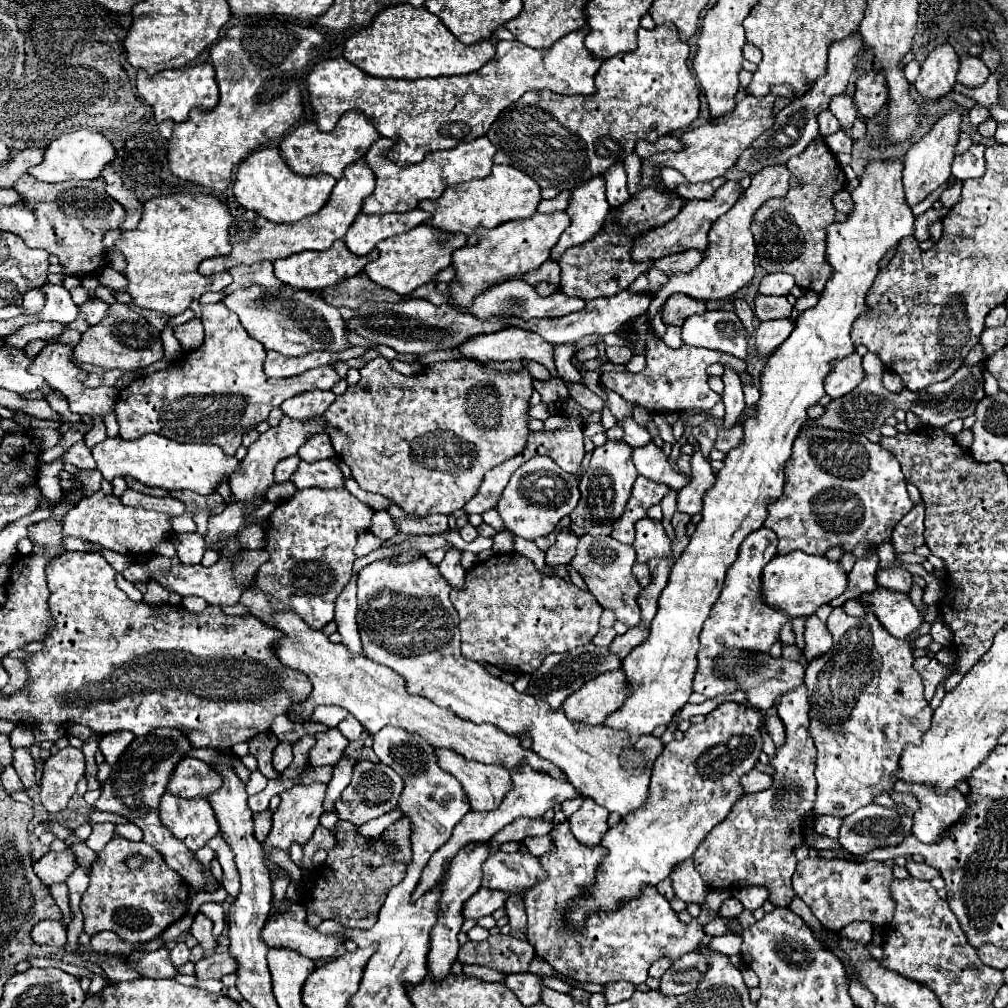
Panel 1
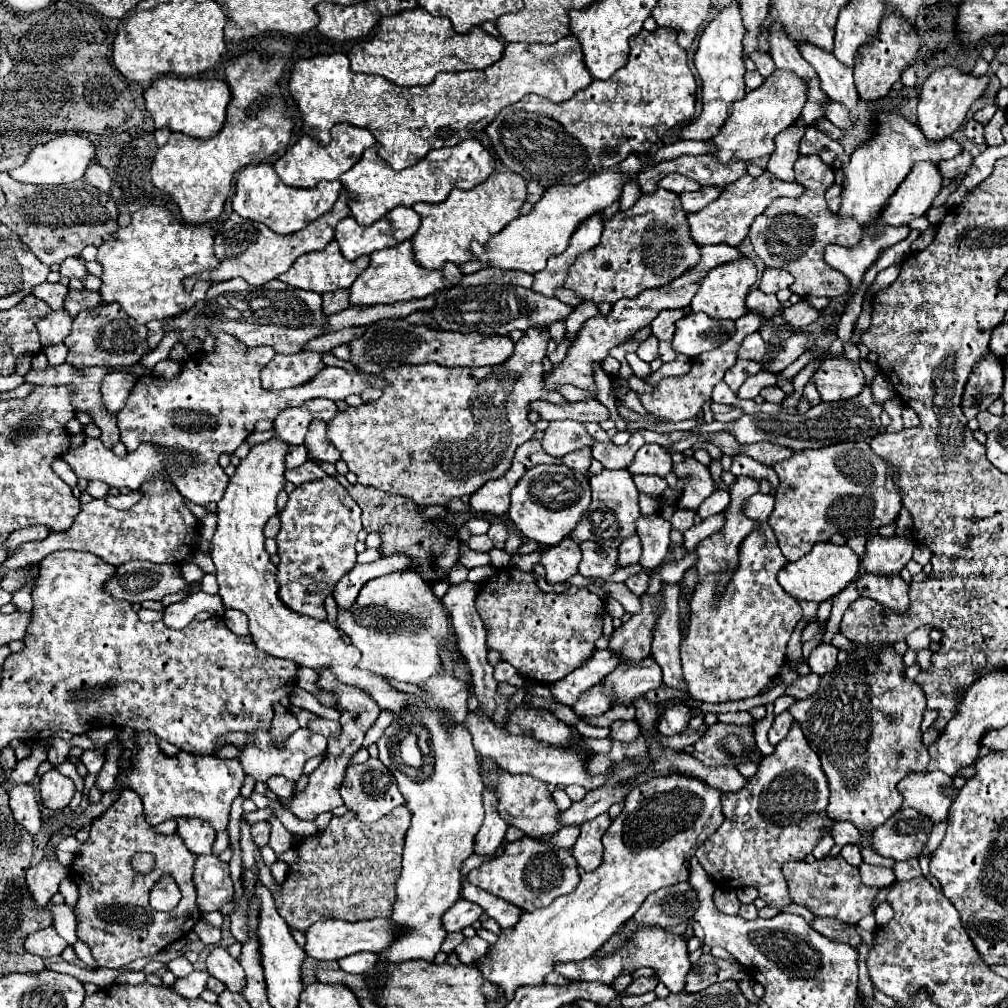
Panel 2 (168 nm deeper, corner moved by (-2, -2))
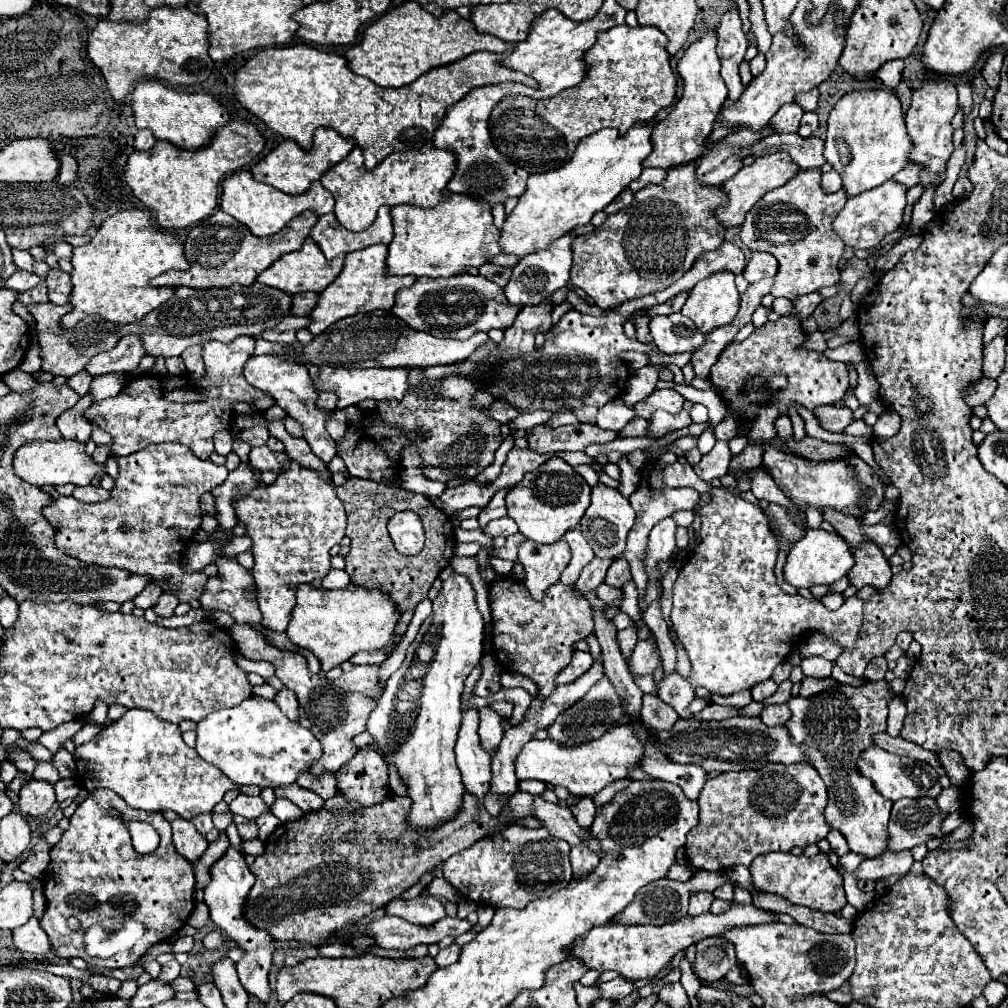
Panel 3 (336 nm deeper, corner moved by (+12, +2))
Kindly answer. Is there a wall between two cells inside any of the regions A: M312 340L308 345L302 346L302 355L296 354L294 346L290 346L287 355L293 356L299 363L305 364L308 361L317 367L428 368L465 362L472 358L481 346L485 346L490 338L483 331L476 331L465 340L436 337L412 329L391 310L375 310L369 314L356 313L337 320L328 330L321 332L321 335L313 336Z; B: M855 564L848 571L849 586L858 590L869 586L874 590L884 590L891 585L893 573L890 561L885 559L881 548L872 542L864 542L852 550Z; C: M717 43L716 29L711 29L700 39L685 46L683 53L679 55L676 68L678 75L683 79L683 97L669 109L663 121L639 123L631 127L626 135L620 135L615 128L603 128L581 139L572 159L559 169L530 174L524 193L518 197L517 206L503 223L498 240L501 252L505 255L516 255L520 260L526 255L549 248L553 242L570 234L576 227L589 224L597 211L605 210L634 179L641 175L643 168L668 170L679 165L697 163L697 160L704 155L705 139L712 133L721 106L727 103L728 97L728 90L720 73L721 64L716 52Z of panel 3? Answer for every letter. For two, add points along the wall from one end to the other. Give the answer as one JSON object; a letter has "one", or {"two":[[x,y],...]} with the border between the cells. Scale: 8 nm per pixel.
{"A":"one","B":"one","C":{"two":[[654,122],[649,138],[651,150],[642,161],[643,167]]}}

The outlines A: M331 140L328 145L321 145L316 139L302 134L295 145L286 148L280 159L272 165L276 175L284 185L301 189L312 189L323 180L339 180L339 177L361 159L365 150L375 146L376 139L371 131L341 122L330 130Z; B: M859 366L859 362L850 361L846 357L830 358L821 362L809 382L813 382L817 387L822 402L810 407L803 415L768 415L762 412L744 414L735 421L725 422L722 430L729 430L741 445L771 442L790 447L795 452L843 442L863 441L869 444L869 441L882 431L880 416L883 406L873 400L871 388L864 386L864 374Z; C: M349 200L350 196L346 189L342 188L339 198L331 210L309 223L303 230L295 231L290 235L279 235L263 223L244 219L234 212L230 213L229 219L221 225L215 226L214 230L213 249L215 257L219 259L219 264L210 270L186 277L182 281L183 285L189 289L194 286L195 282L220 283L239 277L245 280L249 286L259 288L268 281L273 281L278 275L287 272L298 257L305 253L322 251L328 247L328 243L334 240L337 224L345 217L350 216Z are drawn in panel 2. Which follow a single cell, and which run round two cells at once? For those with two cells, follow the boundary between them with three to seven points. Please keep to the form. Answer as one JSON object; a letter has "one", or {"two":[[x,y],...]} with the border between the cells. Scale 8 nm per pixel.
{"A":"one","B":{"two":[[864,386],[857,394],[850,398],[840,401],[822,402]]},"C":"one"}

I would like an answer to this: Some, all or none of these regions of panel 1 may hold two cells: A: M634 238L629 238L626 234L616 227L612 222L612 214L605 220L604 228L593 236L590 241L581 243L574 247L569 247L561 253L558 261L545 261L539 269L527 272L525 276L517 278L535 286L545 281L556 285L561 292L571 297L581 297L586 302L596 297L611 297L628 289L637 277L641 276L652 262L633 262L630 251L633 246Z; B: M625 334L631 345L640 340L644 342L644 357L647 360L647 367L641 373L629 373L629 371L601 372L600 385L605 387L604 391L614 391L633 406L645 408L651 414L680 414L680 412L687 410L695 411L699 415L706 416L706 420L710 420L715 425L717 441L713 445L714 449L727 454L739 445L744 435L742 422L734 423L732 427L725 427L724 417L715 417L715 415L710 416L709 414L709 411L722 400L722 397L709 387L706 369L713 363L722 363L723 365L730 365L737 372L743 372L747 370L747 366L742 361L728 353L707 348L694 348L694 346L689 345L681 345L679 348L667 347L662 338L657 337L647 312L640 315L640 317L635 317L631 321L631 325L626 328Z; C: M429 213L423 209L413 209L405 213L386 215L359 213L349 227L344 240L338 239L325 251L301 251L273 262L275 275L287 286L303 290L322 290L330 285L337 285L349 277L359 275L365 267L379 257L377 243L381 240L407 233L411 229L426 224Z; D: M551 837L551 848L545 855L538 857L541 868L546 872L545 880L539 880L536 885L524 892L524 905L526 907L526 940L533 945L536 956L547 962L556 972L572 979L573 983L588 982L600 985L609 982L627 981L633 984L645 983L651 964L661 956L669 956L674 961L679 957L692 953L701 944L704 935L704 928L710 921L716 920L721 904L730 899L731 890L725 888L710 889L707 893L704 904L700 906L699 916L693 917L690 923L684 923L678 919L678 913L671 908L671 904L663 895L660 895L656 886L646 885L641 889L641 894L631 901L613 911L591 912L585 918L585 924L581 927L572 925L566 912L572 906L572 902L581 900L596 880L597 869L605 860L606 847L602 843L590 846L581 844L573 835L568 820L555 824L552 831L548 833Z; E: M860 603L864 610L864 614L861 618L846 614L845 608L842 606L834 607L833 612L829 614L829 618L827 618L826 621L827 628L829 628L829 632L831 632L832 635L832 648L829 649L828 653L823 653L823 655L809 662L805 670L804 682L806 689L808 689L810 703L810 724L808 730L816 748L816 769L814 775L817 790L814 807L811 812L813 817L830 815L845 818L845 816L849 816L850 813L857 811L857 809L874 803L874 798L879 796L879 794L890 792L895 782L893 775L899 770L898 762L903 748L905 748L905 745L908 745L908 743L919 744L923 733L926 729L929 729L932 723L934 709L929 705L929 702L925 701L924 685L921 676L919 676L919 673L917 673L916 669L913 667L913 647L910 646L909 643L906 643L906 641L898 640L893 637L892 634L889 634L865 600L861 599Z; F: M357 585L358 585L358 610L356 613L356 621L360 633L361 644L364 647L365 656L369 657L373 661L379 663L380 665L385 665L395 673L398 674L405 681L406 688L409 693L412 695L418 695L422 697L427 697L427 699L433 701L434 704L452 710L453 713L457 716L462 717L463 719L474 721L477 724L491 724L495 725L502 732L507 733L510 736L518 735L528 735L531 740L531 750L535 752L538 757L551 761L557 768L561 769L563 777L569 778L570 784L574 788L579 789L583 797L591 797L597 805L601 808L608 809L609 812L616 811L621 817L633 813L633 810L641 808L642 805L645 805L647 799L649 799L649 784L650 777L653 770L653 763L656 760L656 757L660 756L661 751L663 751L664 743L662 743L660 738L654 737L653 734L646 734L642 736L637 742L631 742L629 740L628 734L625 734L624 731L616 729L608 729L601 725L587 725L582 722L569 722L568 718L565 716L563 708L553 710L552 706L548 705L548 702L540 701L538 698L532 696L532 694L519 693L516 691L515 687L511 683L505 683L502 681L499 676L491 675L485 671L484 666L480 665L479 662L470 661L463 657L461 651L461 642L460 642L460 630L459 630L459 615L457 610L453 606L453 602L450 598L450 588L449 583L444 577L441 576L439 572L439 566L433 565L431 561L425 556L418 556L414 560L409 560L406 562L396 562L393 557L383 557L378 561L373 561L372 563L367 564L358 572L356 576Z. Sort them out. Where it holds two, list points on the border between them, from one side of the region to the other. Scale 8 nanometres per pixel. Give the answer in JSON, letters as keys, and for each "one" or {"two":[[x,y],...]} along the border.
{"A":{"two":[[558,261],[560,269],[559,288]]},"B":"one","C":{"two":[[344,239],[344,244],[355,254],[367,254],[375,248]]},"D":"one","E":"one","F":"one"}

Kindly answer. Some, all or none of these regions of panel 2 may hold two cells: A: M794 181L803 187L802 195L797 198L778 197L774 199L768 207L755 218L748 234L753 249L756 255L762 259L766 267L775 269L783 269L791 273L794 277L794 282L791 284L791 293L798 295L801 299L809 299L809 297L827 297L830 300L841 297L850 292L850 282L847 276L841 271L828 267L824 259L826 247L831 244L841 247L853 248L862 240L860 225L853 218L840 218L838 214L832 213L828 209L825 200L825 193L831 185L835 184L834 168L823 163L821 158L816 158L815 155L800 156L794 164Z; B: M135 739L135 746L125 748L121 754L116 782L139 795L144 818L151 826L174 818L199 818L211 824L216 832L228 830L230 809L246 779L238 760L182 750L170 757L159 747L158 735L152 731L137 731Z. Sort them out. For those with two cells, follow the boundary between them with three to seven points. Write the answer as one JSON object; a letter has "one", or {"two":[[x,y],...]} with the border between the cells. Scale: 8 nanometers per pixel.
{"A":"one","B":"one"}

